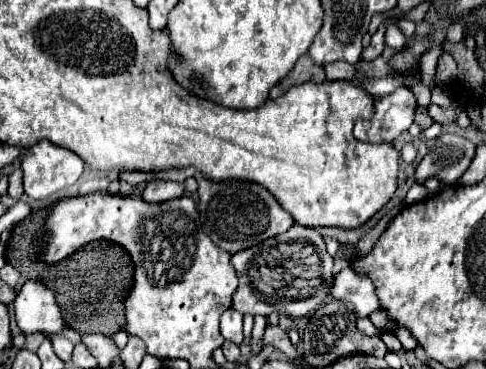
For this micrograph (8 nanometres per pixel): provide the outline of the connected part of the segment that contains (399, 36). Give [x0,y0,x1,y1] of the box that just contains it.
[386,26,406,52]

